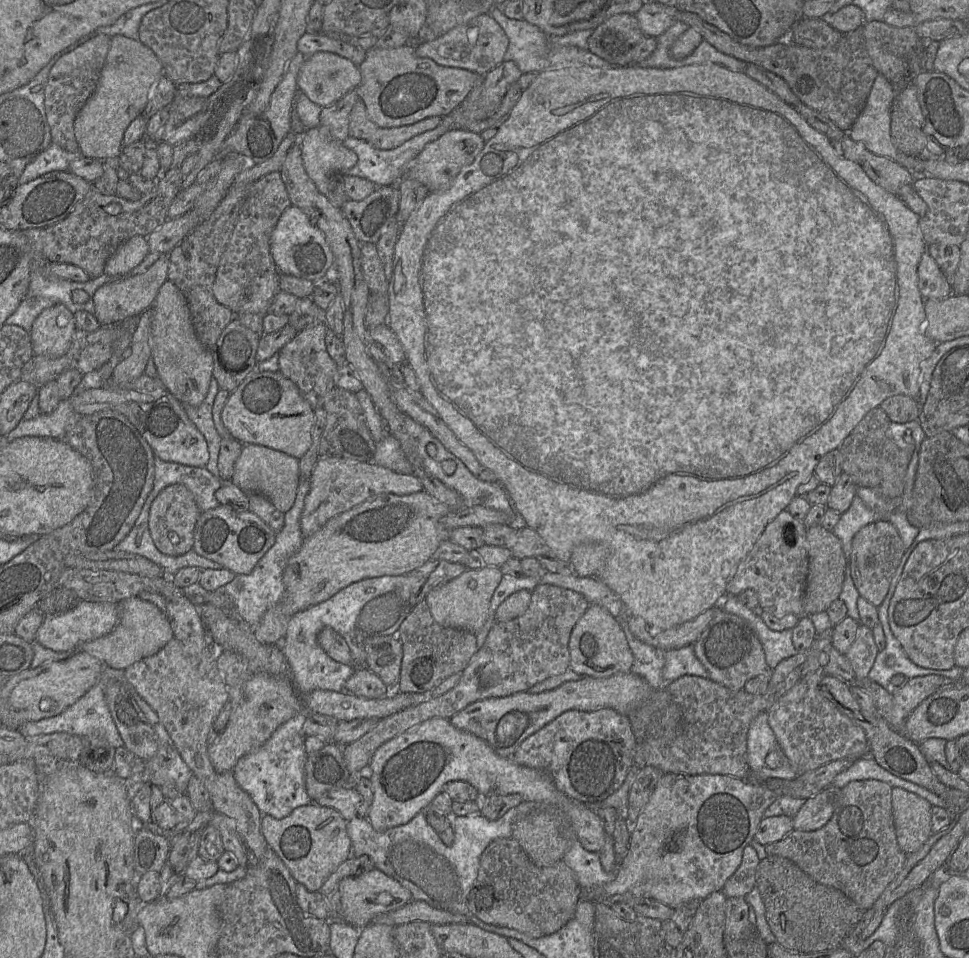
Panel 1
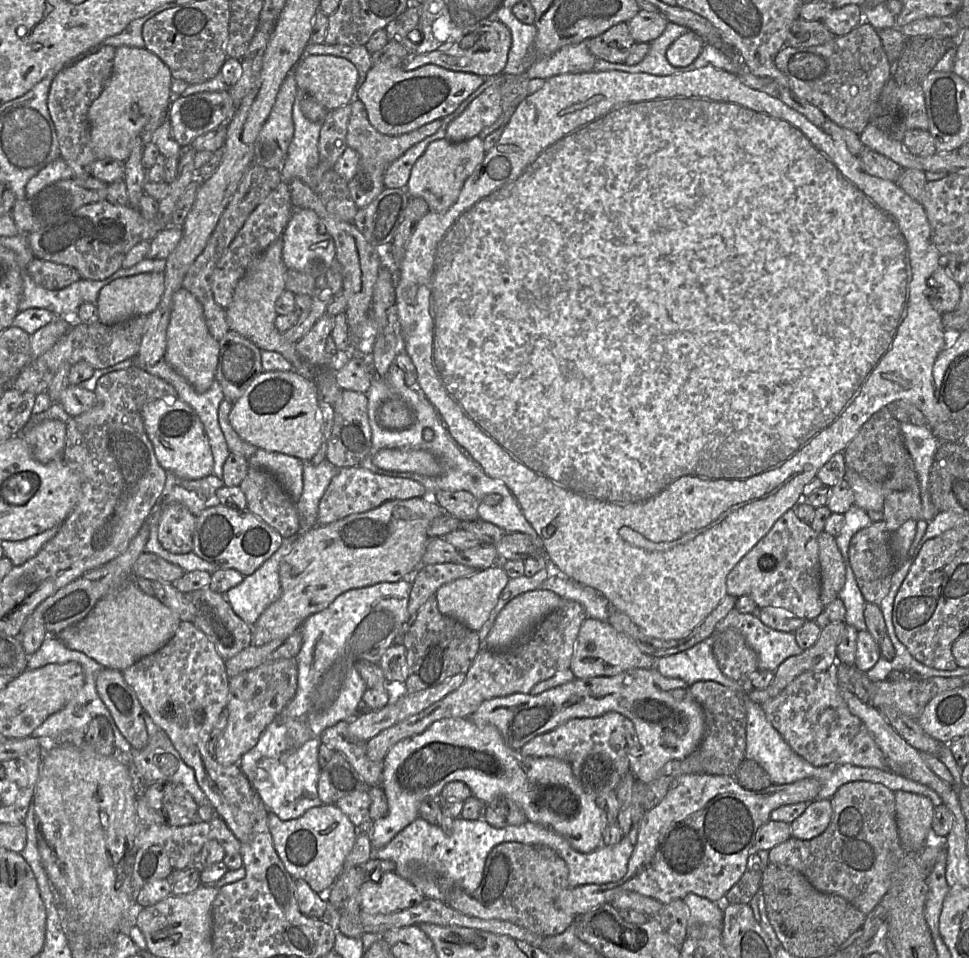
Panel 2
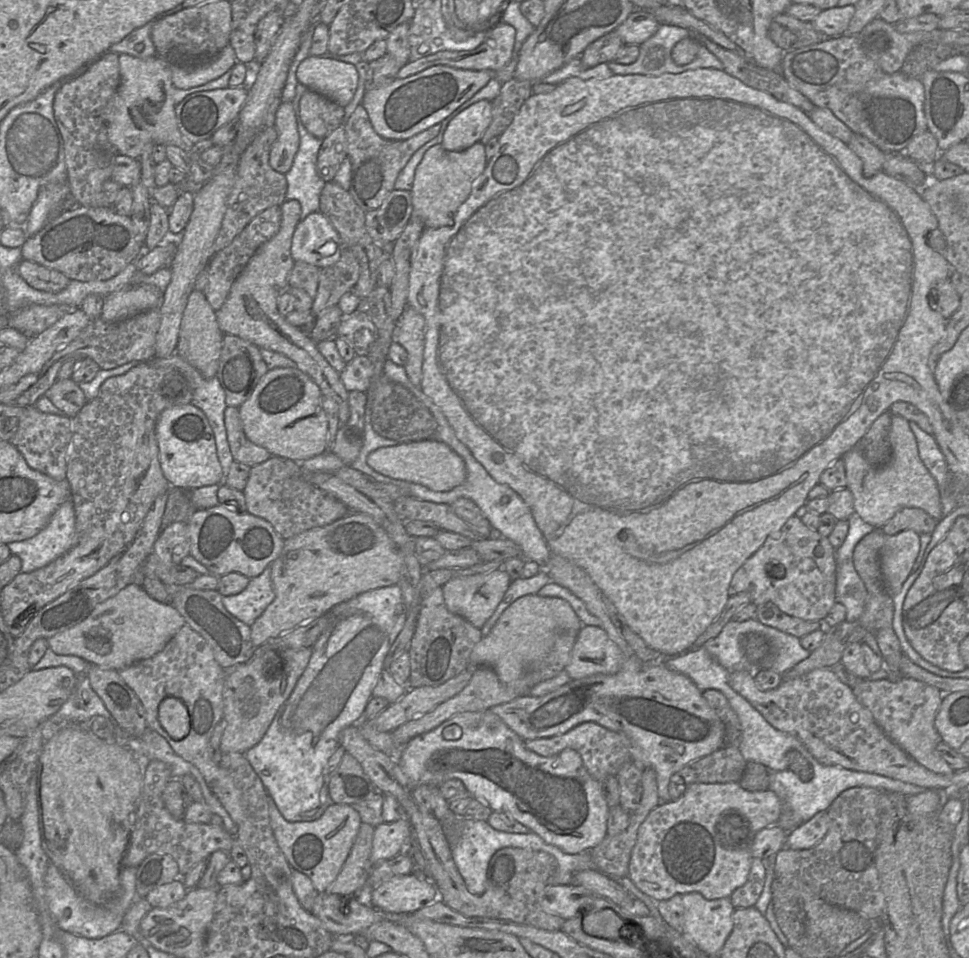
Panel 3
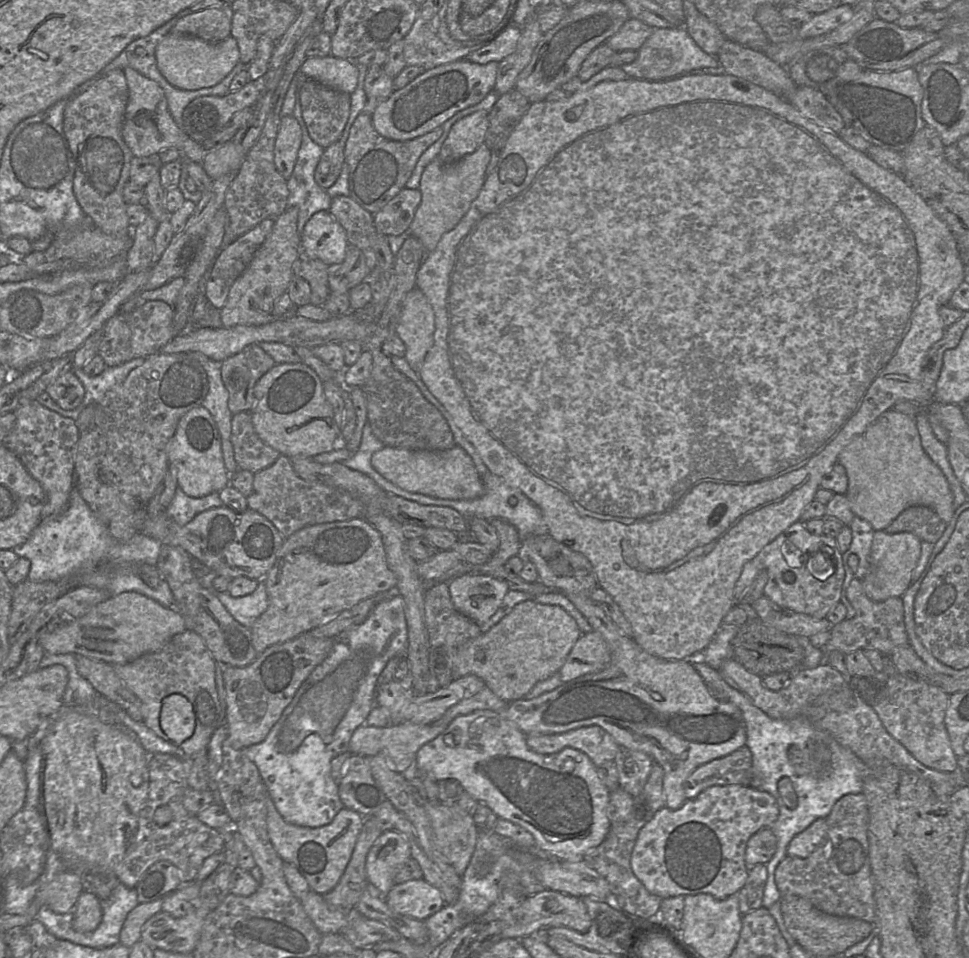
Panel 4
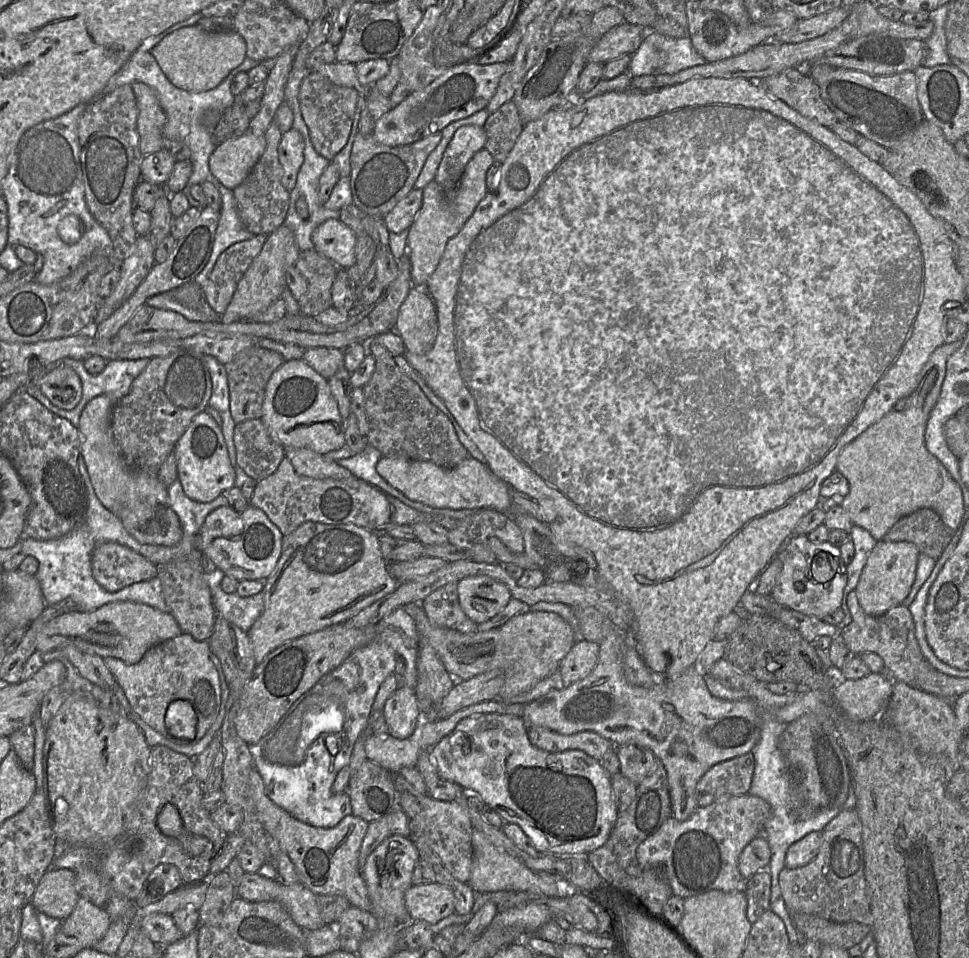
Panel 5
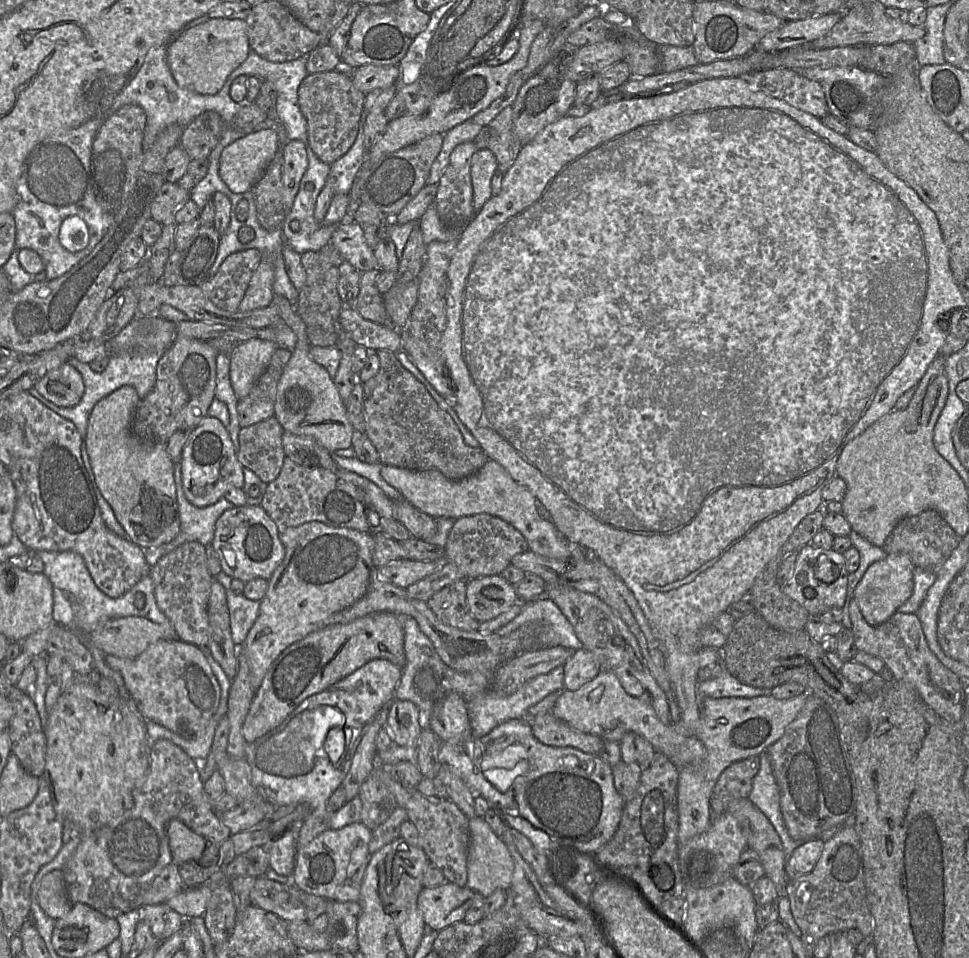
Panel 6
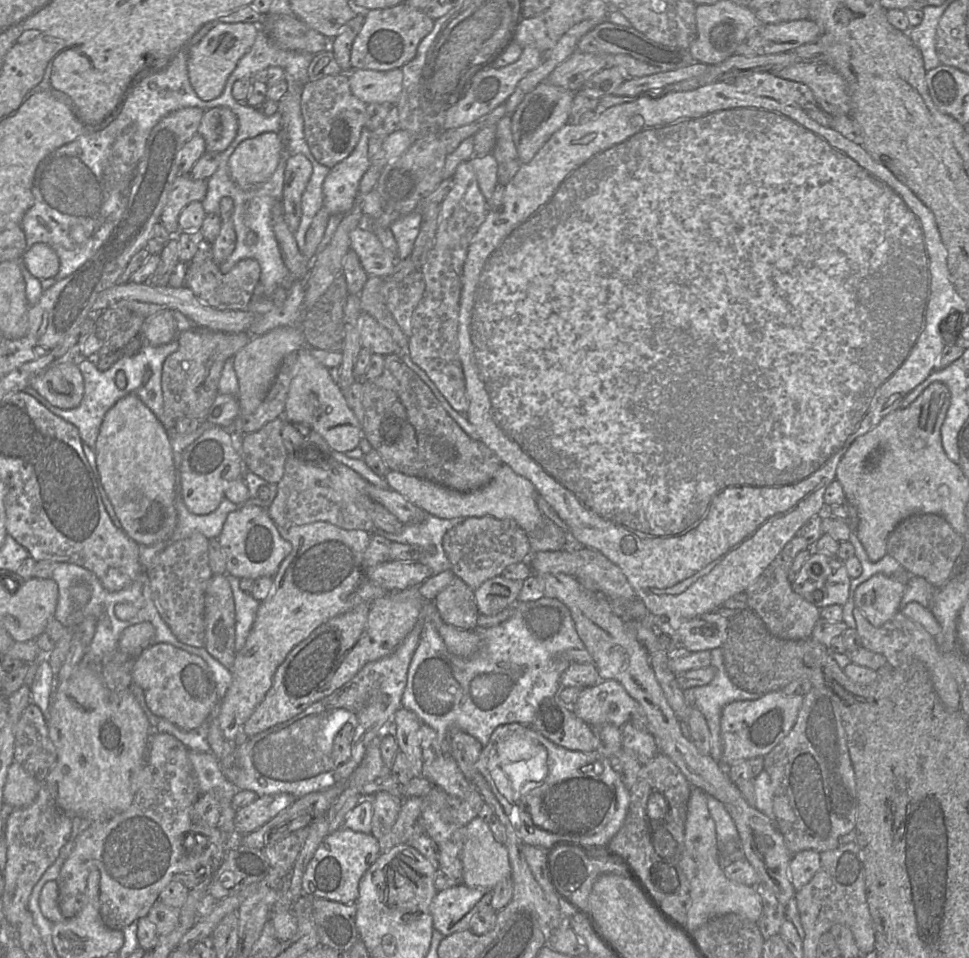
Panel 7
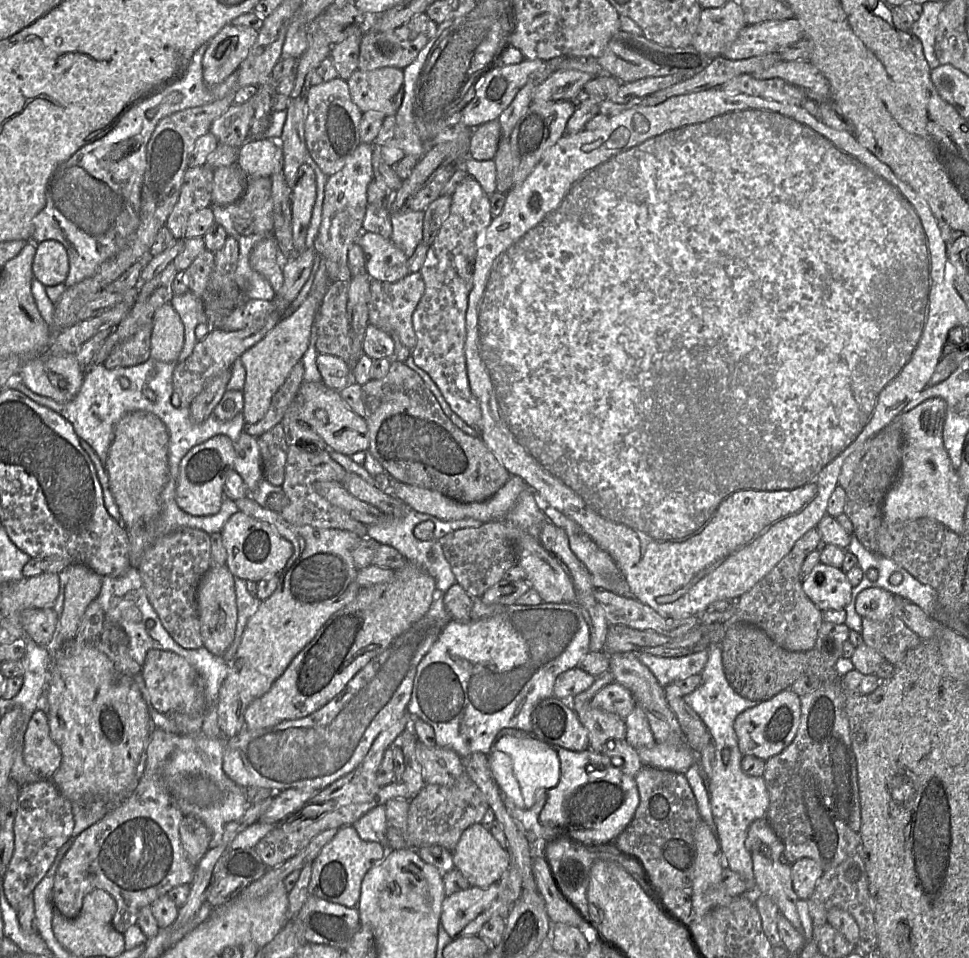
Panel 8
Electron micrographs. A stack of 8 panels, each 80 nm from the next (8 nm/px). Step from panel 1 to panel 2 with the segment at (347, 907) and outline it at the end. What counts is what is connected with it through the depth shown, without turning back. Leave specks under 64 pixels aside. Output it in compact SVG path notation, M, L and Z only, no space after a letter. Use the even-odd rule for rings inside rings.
M386 872L377 880L367 880L360 888L360 909L368 914L391 914L420 904L425 896L395 872Z

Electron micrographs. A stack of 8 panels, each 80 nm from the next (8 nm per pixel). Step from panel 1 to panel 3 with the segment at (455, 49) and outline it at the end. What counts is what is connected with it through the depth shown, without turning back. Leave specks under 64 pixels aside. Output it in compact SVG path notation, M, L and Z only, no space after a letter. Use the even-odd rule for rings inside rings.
M504 22L491 32L486 33L484 41L477 48L469 51L440 51L414 61L408 61L399 69L396 78L404 79L437 65L446 65L467 70L490 70L496 72L513 58L515 37L515 28Z

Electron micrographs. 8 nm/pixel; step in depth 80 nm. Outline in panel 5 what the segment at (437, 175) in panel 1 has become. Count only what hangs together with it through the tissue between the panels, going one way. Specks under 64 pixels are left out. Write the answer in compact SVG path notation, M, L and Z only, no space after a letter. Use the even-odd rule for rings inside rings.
M484 147L465 167L464 173L453 191L447 191L433 180L423 190L423 202L418 215L409 228L407 251L412 264L414 287L425 288L443 255L448 241L462 229L480 201L486 196L487 171L494 162L491 153Z

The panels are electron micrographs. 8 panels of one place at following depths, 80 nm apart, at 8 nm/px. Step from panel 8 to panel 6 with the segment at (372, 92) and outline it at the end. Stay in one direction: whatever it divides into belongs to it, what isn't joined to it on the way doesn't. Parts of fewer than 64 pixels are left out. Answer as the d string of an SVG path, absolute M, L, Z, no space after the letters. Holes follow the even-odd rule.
M363 65L349 72L354 86L367 94L378 88L395 87L399 76L397 65Z

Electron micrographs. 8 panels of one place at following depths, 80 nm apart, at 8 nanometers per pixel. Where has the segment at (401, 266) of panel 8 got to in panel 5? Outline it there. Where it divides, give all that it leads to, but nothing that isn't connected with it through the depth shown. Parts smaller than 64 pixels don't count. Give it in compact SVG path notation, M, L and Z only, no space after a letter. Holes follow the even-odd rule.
M335 218L327 219L312 233L314 250L339 268L349 268L355 264L357 239L350 227Z

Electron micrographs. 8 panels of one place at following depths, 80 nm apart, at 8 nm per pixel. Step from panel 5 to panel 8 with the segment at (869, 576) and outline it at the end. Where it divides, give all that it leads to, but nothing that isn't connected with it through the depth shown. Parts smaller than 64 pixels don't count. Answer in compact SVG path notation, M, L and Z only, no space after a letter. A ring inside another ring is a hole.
M879 587L862 590L856 599L858 615L874 621L883 621L892 616L896 596Z

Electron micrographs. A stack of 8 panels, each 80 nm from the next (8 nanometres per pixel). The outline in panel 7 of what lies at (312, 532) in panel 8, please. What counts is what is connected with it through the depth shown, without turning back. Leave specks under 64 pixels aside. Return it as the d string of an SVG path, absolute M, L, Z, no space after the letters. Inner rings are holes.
M324 521L278 529L281 537L291 543L292 550L273 577L273 585L267 598L260 602L245 645L236 653L230 670L232 682L223 698L217 718L223 736L230 742L235 740L245 721L262 701L272 685L278 666L296 645L329 619L390 592L373 582L368 575L369 567L364 562L364 552L370 542L371 533L343 529Z

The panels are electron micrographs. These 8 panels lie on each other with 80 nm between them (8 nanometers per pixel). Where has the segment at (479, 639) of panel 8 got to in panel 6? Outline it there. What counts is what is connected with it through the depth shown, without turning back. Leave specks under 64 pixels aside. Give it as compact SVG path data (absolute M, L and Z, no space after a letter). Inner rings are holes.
M539 597L523 603L522 611L511 622L496 631L499 635L508 635L527 623L540 626L539 646L551 648L561 646L578 650L583 648L573 626L560 608L549 598ZM405 615L406 639L404 643L404 651L406 656L406 666L403 669L401 679L395 692L395 699L408 700L416 704L420 711L431 713L434 706L445 697L448 693L456 692L463 697L466 702L468 715L472 727L472 735L475 737L483 737L487 735L497 725L510 720L525 718L527 710L536 703L543 700L546 696L554 691L564 689L564 664L559 665L546 674L538 675L525 682L513 694L508 696L499 696L491 689L491 682L494 671L472 671L459 672L446 665L438 653L436 652L431 640L420 630L415 619Z

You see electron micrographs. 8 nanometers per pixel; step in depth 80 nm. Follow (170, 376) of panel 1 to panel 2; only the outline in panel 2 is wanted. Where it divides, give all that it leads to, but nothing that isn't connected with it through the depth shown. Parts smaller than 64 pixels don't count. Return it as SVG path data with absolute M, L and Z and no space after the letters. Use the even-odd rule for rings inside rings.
M186 289L177 290L173 295L173 308L167 328L167 346L163 359L184 377L197 393L204 393L215 379L219 348L219 341L210 334L206 325L202 304Z

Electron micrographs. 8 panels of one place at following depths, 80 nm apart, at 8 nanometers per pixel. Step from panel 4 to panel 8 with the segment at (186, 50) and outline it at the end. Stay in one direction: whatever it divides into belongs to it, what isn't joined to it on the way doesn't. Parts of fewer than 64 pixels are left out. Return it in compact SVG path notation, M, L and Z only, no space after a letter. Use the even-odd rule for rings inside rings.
M233 24L224 26L208 43L203 54L203 80L208 86L223 82L247 57L258 31L239 28Z

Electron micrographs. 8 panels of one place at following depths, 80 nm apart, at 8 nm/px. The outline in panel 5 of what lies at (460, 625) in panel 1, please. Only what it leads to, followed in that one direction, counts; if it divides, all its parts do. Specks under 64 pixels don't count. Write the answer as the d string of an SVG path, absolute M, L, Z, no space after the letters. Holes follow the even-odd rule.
M472 576L457 582L459 604L476 624L497 615L510 601L508 587L488 576Z

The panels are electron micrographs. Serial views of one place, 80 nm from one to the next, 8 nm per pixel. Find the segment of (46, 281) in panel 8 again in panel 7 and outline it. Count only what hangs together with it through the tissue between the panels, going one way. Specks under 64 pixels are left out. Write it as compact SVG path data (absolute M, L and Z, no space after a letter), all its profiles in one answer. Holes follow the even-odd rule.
M36 243L27 248L22 259L28 271L40 281L54 278L60 268L60 260L56 251L45 243Z

